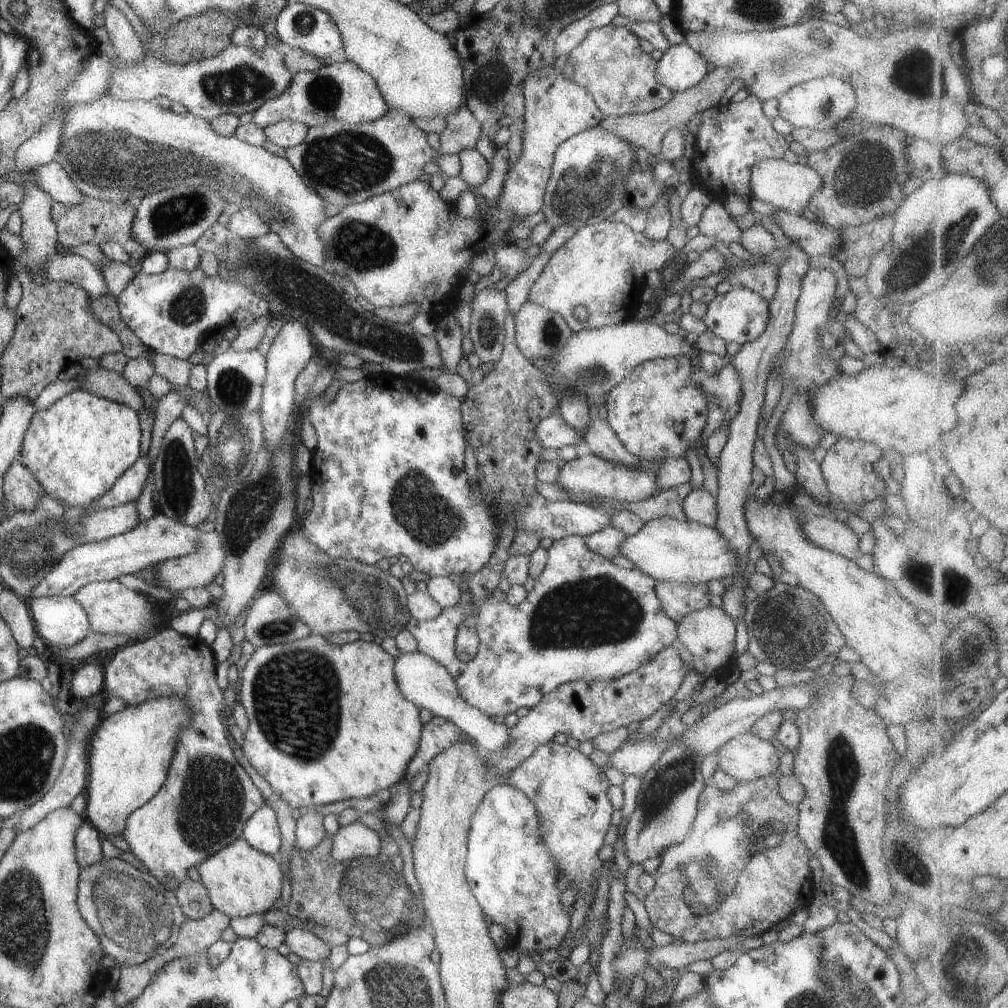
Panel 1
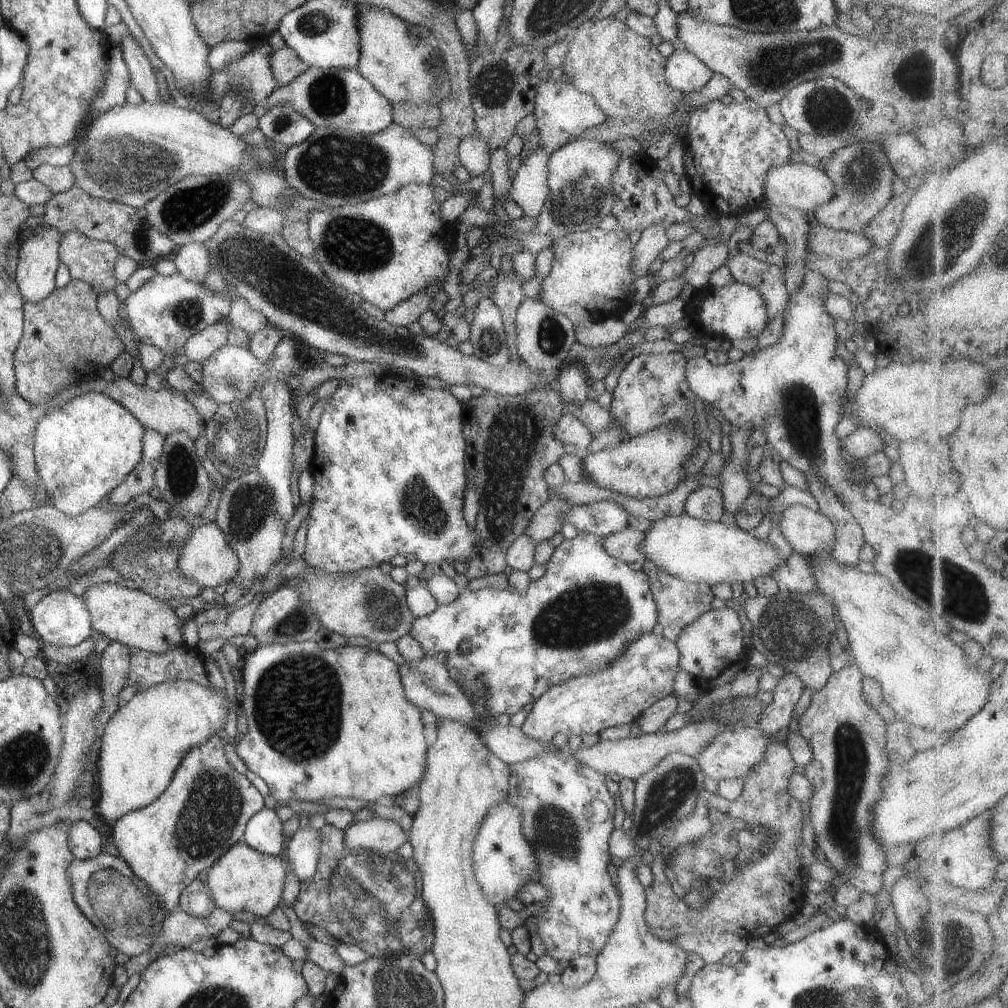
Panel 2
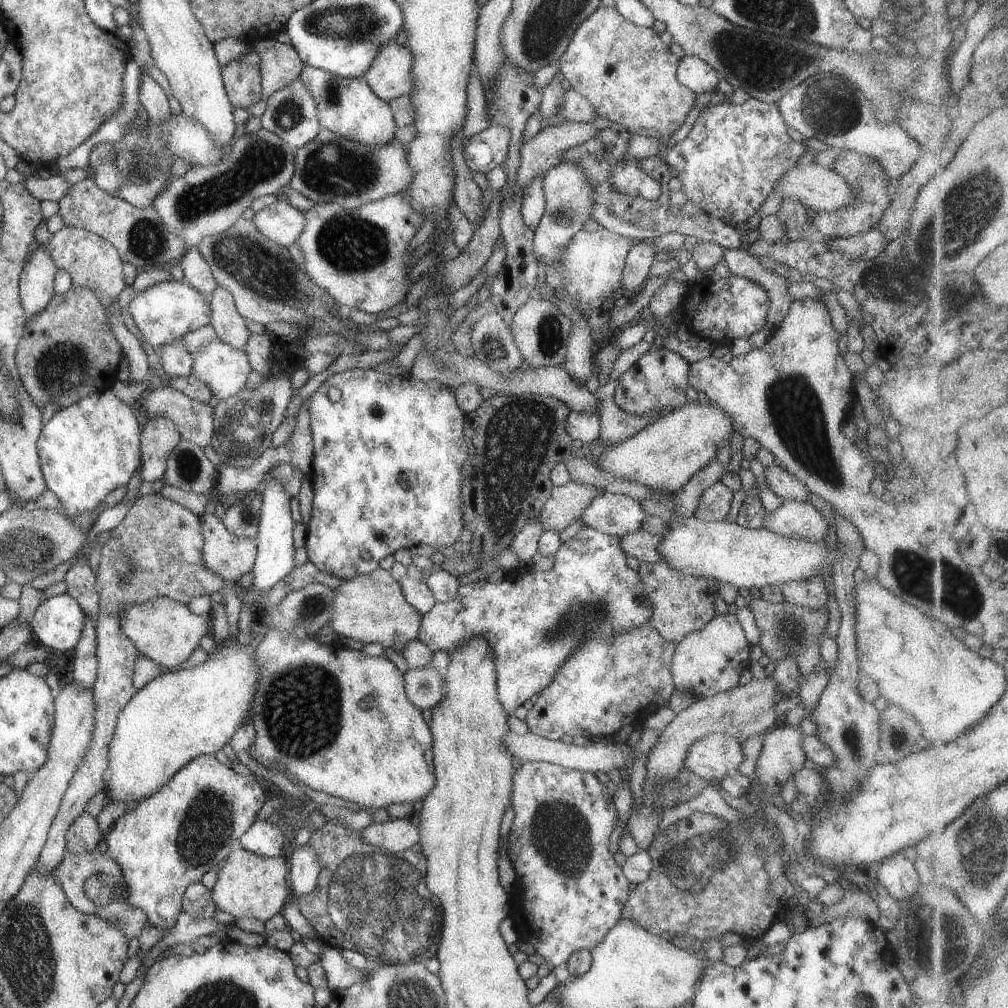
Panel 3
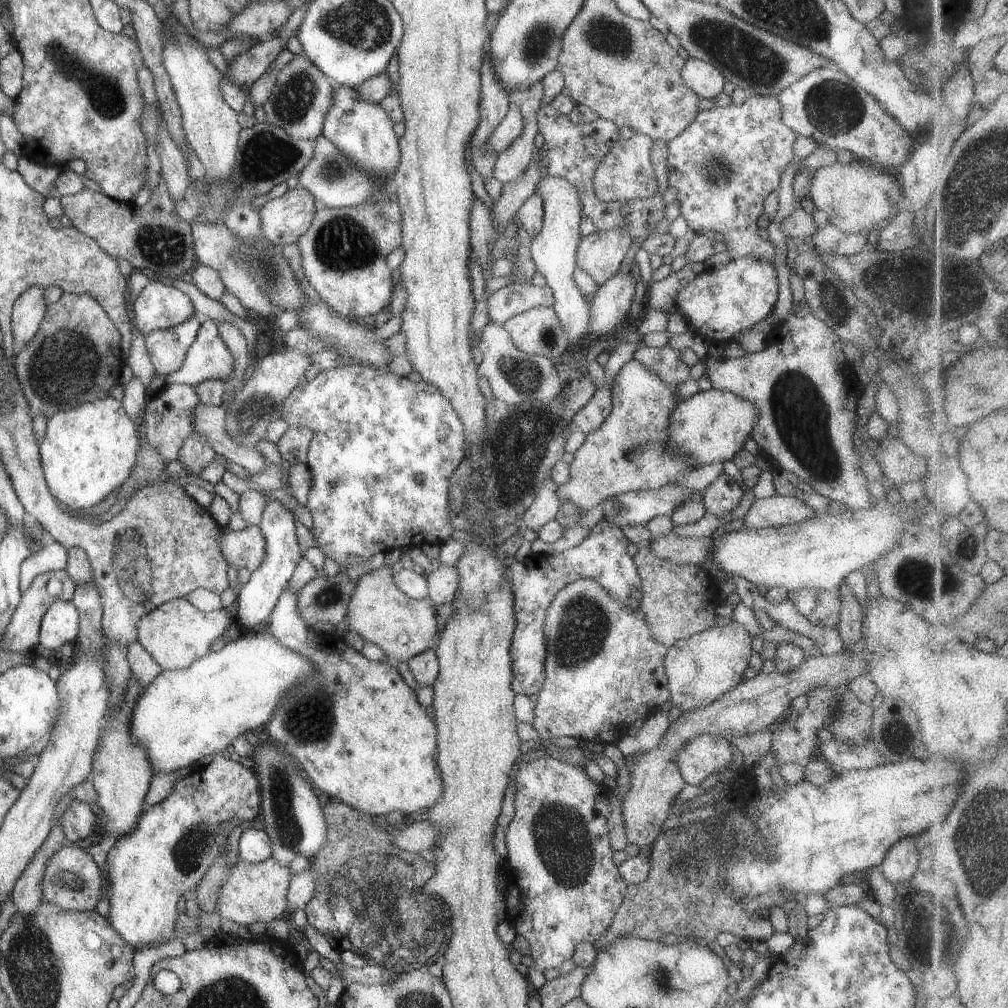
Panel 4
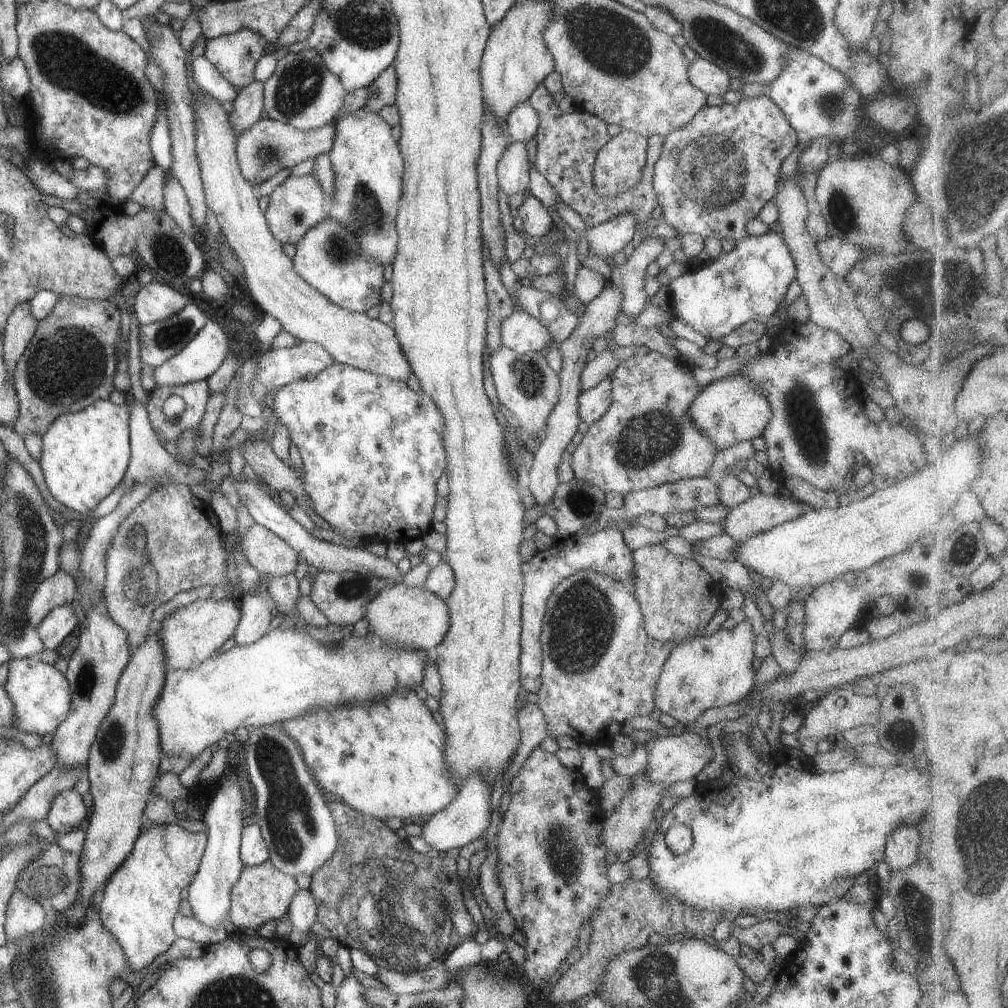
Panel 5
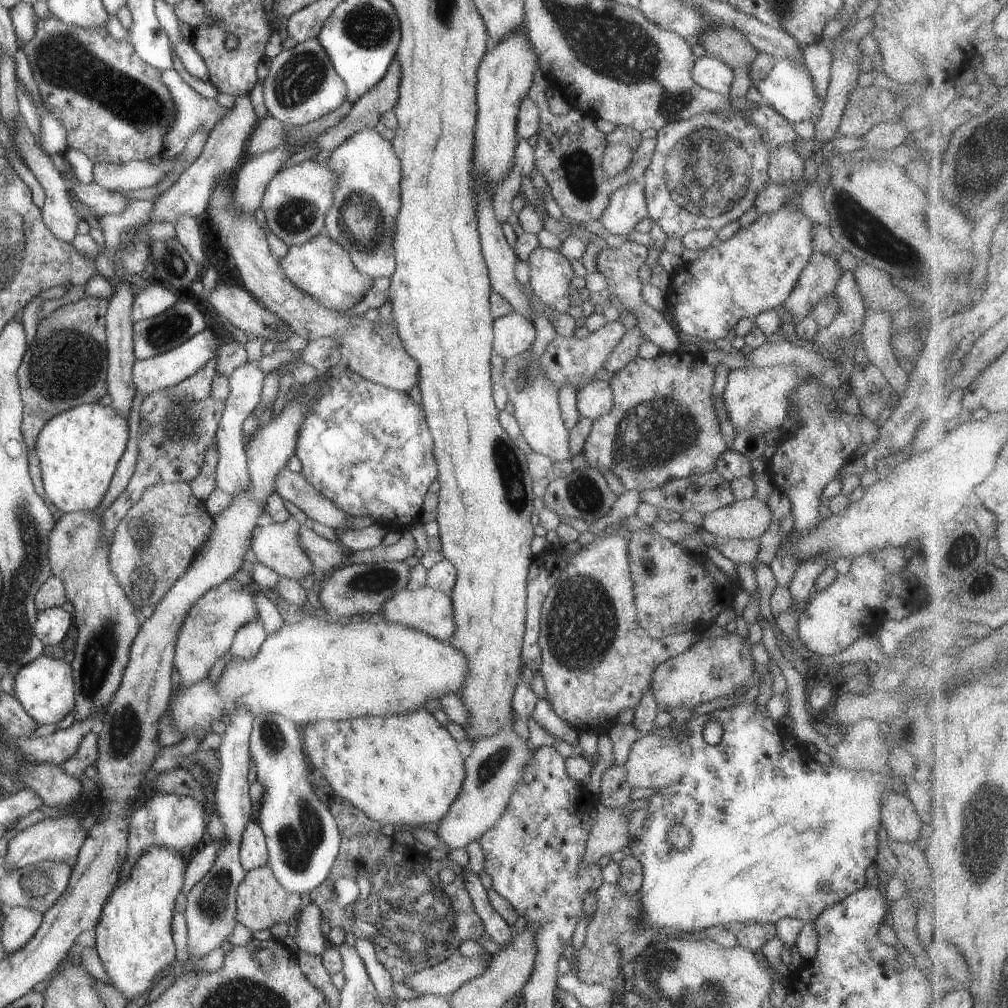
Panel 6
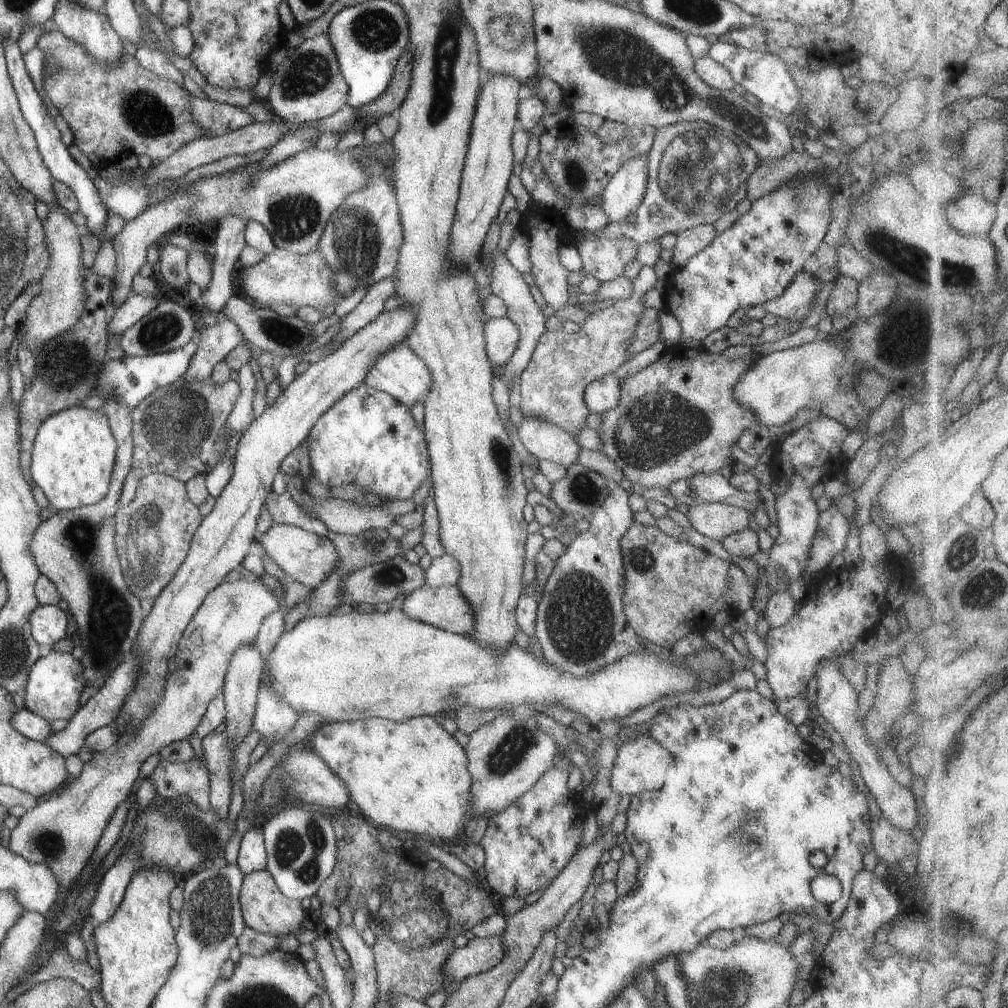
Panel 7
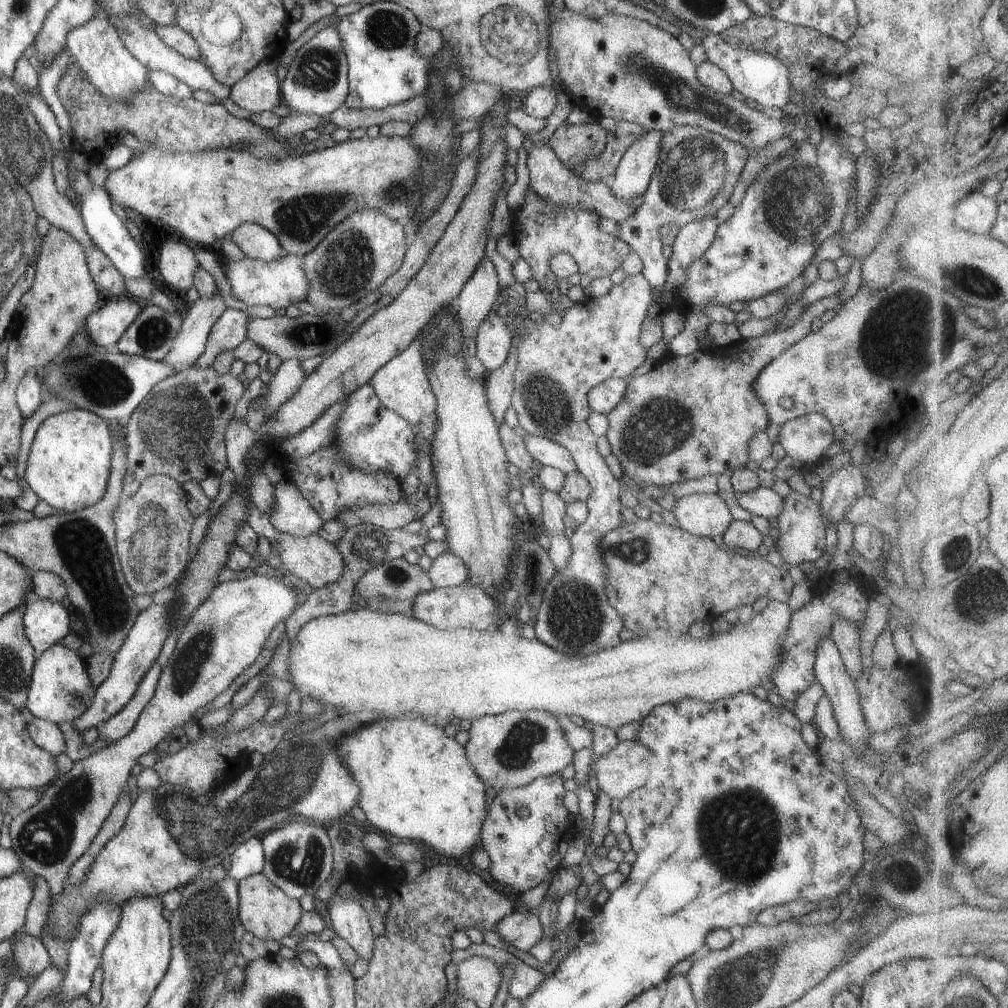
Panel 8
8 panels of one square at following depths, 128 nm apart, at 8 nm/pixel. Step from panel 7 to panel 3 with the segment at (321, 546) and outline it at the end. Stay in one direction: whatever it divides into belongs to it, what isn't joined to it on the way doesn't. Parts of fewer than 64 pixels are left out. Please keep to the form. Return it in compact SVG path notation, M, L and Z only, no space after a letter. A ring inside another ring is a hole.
M202 513L198 517L203 535L204 565L223 582L235 583L253 566L256 541L227 532L223 523L212 514Z

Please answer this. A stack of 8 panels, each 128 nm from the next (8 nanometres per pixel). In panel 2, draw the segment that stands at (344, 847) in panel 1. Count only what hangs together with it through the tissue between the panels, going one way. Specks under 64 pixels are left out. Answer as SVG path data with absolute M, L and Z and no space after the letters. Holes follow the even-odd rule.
M379 816L366 821L349 823L344 828L344 844L348 849L367 849L375 853L393 853L405 841L407 832L391 820Z

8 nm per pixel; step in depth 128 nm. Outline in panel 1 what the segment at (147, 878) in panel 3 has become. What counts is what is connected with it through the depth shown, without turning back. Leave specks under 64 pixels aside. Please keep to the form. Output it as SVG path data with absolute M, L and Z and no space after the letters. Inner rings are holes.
M161 627L160 629L145 635L145 638L137 639L123 645L115 654L113 654L113 658L109 660L104 669L105 690L107 690L108 696L110 698L120 698L127 707L138 705L149 699L175 695L176 697L184 699L186 706L190 709L189 725L184 726L176 736L171 762L168 766L163 784L144 805L141 805L137 810L133 810L133 812L129 813L129 816L127 816L126 821L124 822L124 829L121 834L124 841L129 844L130 852L138 858L141 864L143 864L144 868L142 870L149 872L149 874L155 877L167 890L173 892L177 888L177 885L187 878L186 872L190 866L197 866L204 858L210 857L211 854L217 852L222 846L241 837L246 818L249 818L253 811L256 811L264 804L263 797L259 794L257 787L251 782L251 779L247 776L243 767L235 760L230 747L231 740L228 730L221 724L221 713L219 711L222 709L223 691L221 691L219 687L217 687L217 683L215 683L215 667L214 656L208 644L200 641L196 636L188 637L187 635L180 635L173 629Z

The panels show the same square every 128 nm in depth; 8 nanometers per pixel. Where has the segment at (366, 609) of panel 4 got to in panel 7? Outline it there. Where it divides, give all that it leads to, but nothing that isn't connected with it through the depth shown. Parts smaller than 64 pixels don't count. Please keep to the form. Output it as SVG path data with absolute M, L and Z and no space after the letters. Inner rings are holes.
M424 584L406 594L401 610L409 618L450 633L472 631L470 604L456 585L431 588Z

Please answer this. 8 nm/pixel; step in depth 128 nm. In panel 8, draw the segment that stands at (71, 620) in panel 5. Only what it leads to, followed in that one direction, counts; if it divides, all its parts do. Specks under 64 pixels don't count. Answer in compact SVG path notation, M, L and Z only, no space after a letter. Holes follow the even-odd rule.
M33 597L25 606L22 624L36 655L41 655L69 633L69 616L59 602Z

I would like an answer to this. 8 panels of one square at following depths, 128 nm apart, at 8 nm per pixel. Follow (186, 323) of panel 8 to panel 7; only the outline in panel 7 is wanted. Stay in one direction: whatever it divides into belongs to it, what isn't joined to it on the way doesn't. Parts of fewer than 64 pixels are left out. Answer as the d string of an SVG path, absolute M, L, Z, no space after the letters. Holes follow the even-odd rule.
M226 214L220 218L216 229L215 242L213 244L215 252L214 255L210 257L212 275L209 284L206 286L206 289L201 292L198 299L198 302L202 304L202 313L204 307L207 308L207 310L211 310L211 312L219 313L222 306L234 293L234 285L232 284L233 266L235 266L234 262L238 260L239 252L241 252L241 249L246 244L243 233L247 223L247 219L239 218L232 214Z

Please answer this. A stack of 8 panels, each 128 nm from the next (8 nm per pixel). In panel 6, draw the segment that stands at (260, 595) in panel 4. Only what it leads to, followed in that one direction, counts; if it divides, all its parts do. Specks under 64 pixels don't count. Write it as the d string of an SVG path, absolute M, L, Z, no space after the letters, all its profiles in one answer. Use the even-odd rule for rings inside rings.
M258 616L242 624L236 630L228 648L232 659L245 660L254 657L266 636L267 634Z

